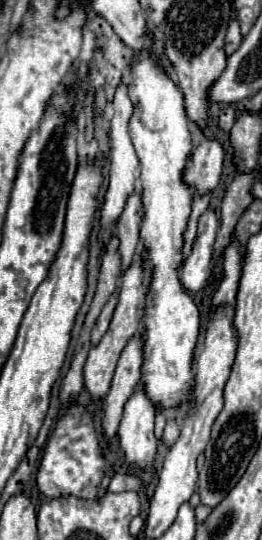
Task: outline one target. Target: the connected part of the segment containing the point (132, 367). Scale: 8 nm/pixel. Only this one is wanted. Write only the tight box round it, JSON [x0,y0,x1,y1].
[103,327,143,439]

